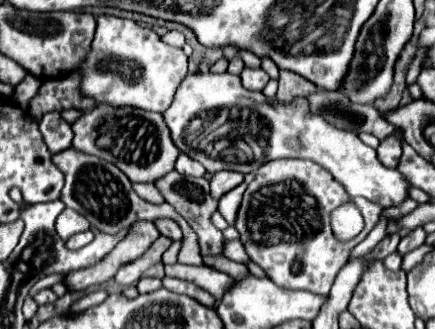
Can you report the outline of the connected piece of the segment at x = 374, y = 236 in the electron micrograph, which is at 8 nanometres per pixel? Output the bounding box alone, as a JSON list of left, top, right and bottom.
[350,215,388,259]

